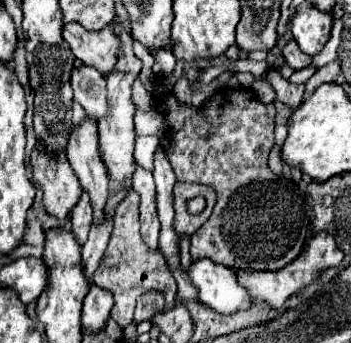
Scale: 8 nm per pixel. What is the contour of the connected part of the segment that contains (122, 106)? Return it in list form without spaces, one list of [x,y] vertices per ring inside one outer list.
[[[116,17],[116,33],[122,39],[122,47],[120,47],[120,55],[118,55],[118,63],[116,63],[116,73],[108,75],[108,105],[110,105],[110,113],[98,121],[98,145],[100,145],[100,157],[108,169],[108,175],[112,181],[120,183],[122,187],[126,187],[134,173],[136,173],[136,161],[134,161],[134,111],[136,105],[130,99],[130,85],[134,83],[134,79],[138,77],[140,69],[142,69],[142,61],[134,55],[132,49],[132,37],[124,31],[124,27],[120,25],[120,19]]]

